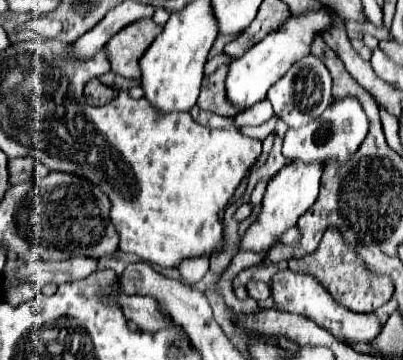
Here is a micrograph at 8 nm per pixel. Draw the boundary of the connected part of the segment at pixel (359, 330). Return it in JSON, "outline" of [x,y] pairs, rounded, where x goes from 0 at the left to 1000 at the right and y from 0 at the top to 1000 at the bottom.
{"outline":[[[717,747],[692,753],[672,781],[672,808],[677,808],[677,825],[682,825],[687,858],[752,875],[752,881],[782,892],[792,908],[821,919],[821,931],[831,931],[846,947],[866,947],[866,953],[901,947],[906,953],[906,947],[926,942],[945,919],[945,897],[940,897],[940,886],[931,875],[921,875],[921,869],[881,869],[881,864],[866,864],[861,853],[841,847],[811,814],[811,803],[792,781],[782,781],[782,769],[772,769],[772,764],[727,758]]]}

